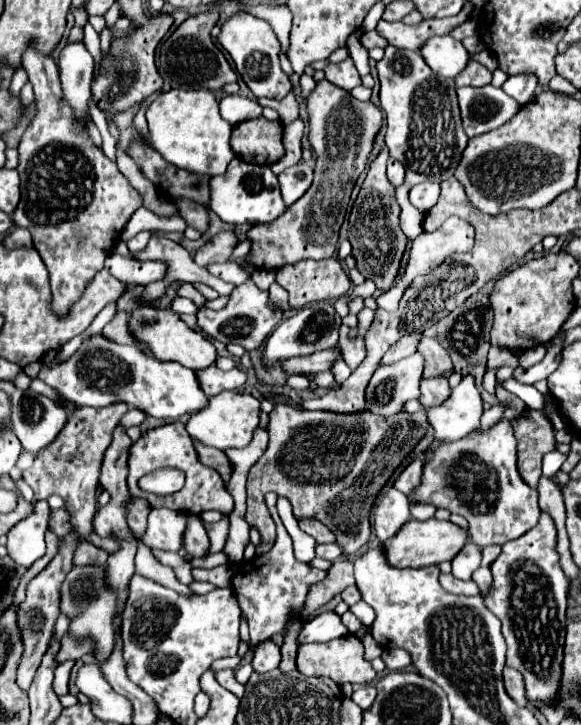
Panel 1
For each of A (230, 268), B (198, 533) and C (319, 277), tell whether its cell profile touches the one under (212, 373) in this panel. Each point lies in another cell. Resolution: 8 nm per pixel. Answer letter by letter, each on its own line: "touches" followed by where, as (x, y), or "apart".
A: apart
B: apart
C: apart

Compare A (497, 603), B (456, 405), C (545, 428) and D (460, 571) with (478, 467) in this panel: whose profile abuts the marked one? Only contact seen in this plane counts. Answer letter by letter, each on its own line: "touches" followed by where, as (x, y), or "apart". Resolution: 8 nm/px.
A: touches (524, 533)
B: touches (460, 437)
C: touches (516, 459)
D: touches (473, 541)

